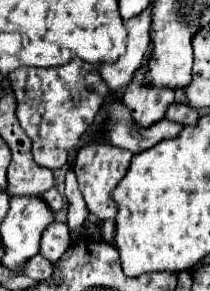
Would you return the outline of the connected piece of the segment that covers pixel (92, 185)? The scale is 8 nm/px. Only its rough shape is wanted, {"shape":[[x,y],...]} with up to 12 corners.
{"shape":[[106,141],[82,147],[74,161],[86,207],[114,219],[110,193],[132,153]]}

